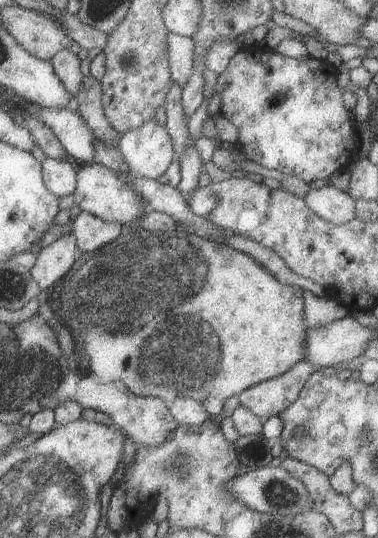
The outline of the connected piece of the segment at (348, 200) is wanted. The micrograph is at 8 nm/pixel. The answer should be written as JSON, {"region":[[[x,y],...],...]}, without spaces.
{"region":[[[326,185],[318,190],[311,190],[303,198],[306,206],[332,224],[344,224],[356,219],[356,202],[345,191]]]}

